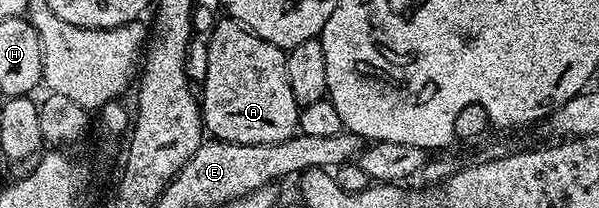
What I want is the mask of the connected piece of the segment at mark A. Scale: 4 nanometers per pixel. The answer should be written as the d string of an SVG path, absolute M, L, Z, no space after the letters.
M231 18L217 19L208 43L210 62L202 82L204 127L227 144L273 144L297 135L302 105L290 90L285 49L274 46Z

